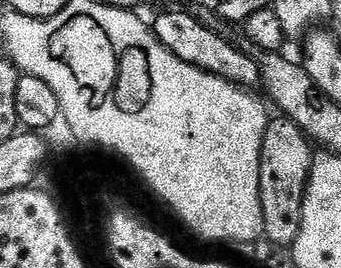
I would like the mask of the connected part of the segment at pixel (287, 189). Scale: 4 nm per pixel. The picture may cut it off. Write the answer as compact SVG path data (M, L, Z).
M277 116L274 122L273 119L266 121L259 168L259 188L264 237L269 238L277 248L292 247L293 241L299 236L305 189L309 183L314 157L314 147L291 119Z

